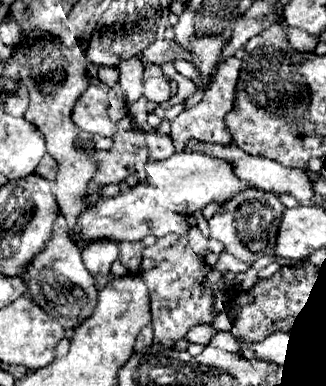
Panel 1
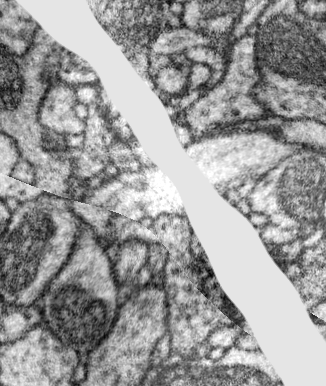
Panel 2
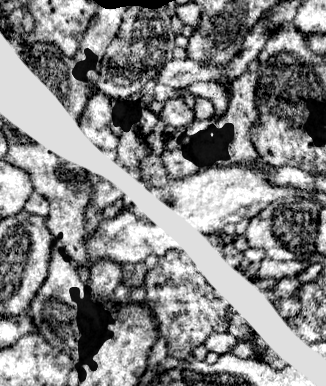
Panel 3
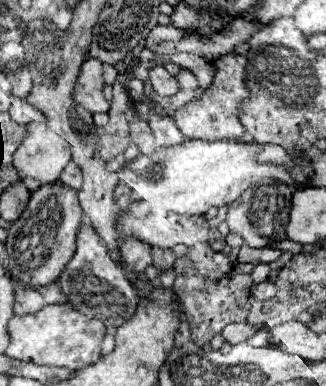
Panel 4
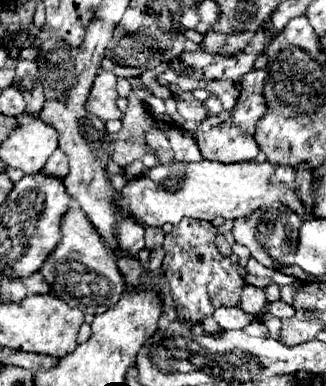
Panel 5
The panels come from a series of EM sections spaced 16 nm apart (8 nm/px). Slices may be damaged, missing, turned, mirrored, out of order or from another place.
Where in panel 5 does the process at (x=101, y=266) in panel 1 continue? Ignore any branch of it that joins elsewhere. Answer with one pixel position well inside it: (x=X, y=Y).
(x=131, y=235)

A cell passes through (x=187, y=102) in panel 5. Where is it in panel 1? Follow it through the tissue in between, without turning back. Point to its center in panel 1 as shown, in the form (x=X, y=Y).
(x=157, y=90)

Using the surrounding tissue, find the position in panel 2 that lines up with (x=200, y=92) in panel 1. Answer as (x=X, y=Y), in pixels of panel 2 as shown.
(x=217, y=73)

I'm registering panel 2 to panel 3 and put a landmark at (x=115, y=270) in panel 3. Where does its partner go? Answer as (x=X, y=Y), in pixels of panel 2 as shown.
(x=144, y=249)

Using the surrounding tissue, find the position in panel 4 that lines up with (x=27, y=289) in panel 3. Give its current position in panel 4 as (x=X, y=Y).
(x=56, y=261)

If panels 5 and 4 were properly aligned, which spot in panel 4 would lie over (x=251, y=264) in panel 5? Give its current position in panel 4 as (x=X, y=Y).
(x=243, y=251)

